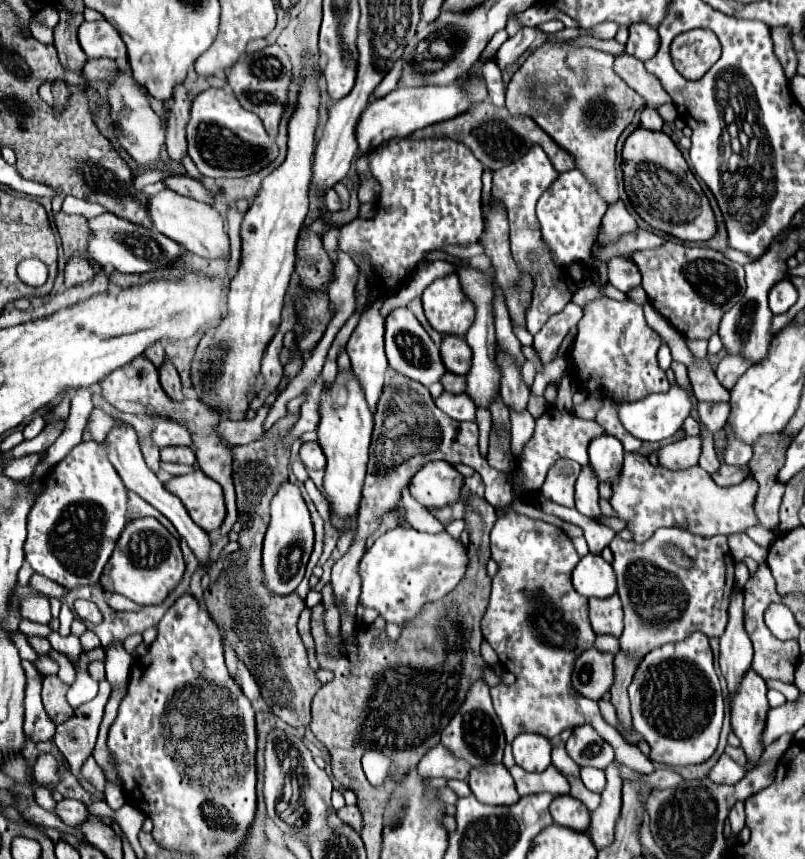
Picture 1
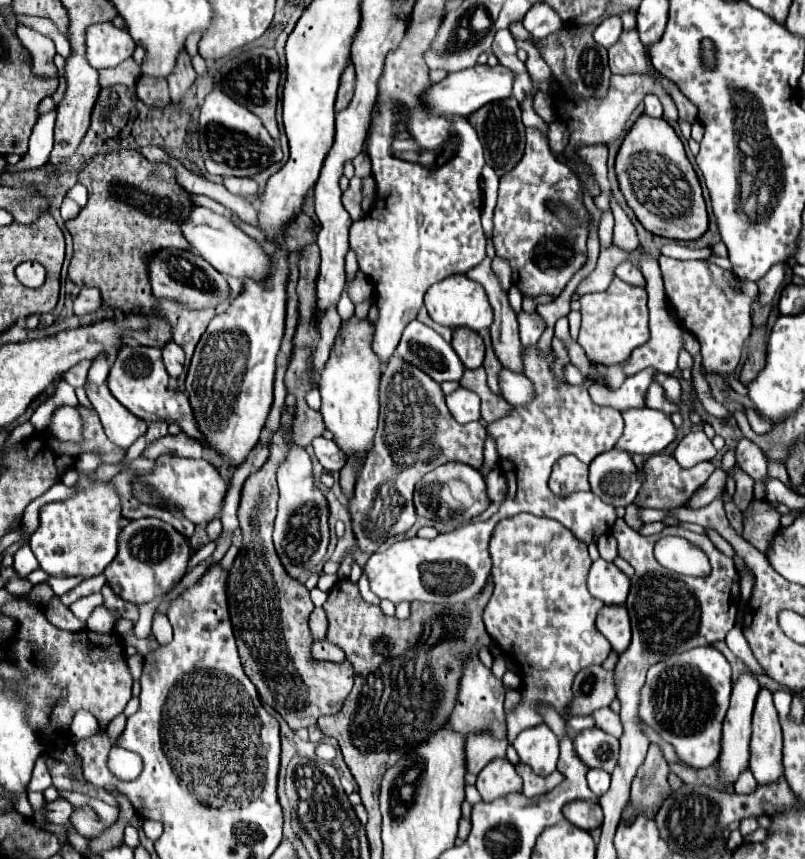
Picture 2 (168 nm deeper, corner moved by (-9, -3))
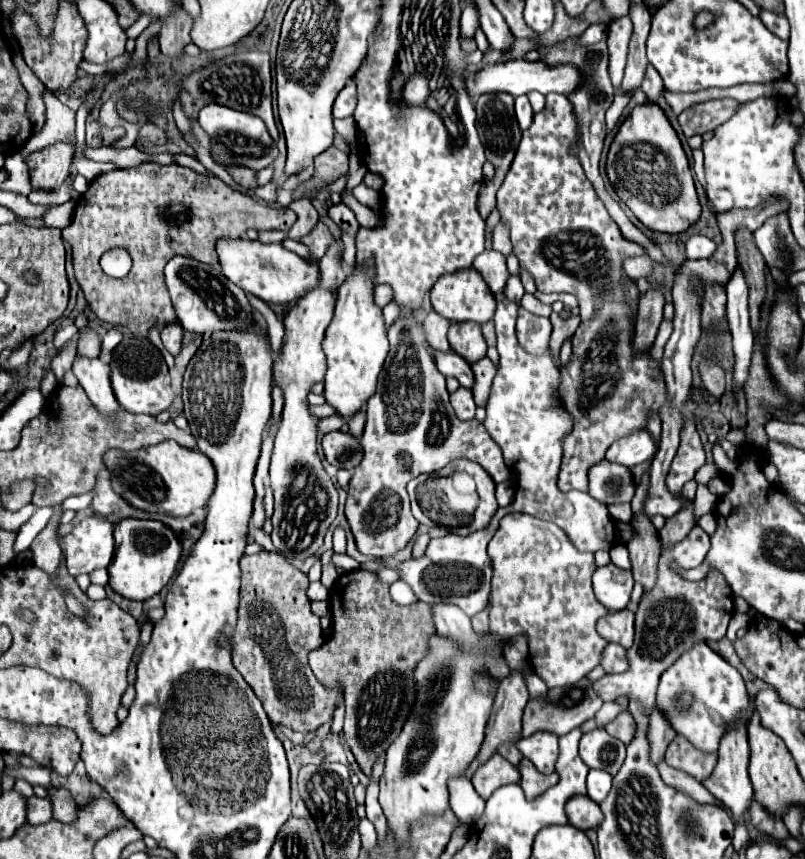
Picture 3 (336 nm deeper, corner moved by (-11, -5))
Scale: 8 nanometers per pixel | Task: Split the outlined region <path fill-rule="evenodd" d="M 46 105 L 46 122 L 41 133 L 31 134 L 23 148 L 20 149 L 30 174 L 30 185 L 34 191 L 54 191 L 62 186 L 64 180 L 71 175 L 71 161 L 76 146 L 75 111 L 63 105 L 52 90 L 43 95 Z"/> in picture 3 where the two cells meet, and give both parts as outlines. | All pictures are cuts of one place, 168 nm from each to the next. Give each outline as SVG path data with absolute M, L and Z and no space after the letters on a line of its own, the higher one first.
M52 90L43 95L46 105L46 122L41 133L31 134L20 152L24 158L35 151L45 149L58 142L69 142L76 146L75 111L63 105Z
M58 142L45 149L28 154L25 163L30 174L30 185L34 191L54 191L71 175L74 146L69 142Z

